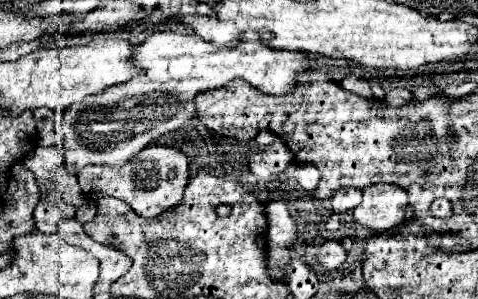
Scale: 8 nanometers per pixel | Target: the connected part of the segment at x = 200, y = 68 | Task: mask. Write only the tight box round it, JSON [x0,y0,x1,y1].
[61,30,311,174]

